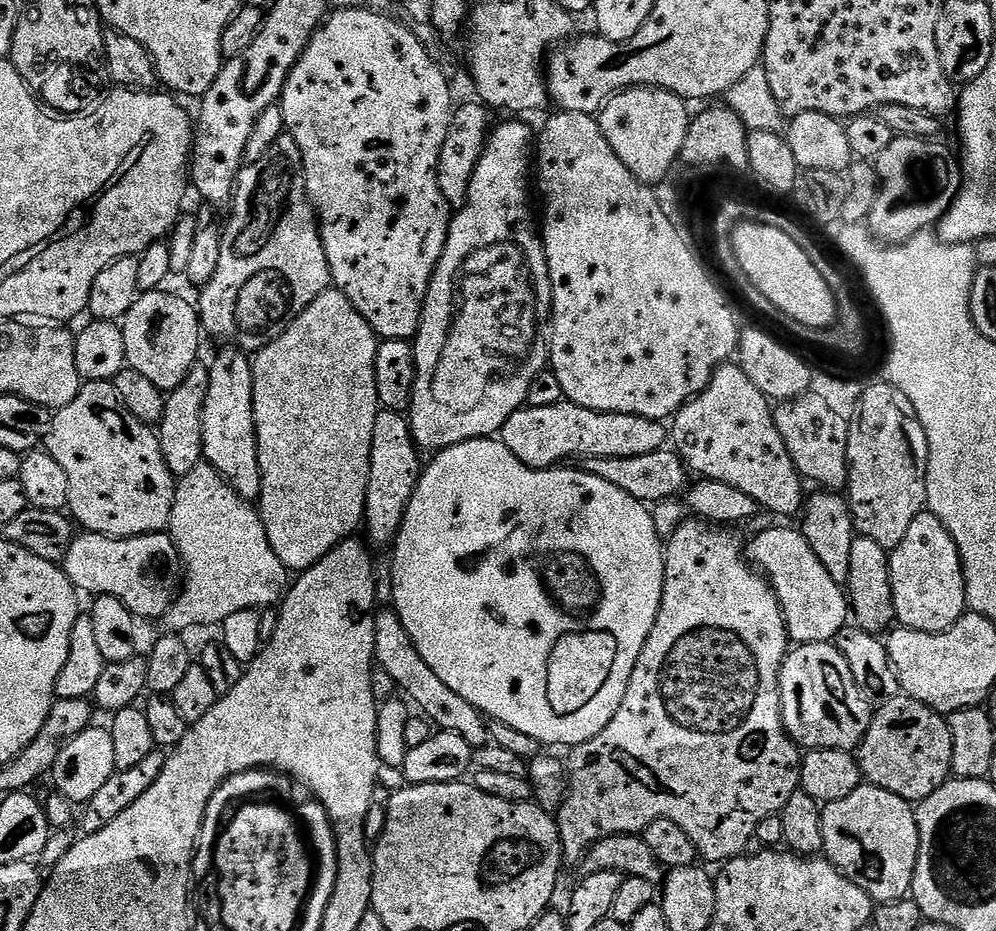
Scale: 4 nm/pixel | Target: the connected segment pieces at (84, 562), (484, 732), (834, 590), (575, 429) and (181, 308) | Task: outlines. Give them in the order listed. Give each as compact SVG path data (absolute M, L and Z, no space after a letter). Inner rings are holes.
M81 531L73 535L62 567L81 593L89 592L92 598L118 598L133 616L145 616L148 620L166 615L182 583L180 555L167 531L151 532L145 536L103 536L97 532Z
M380 610L376 613L375 663L385 668L396 683L397 689L401 693L404 691L403 695L413 705L416 703L429 716L427 719L433 725L436 723L437 729L456 732L458 738L466 738L466 742L473 750L489 743L489 721L474 705L466 702L466 698L454 694L454 690L450 690L450 686L446 686L446 682L442 682L442 678L438 678L438 674L434 674L434 670L430 670L430 666L426 666L426 658L422 658L422 654L418 654L410 634L406 634L406 626L402 626L402 618L398 618L398 614L394 610L387 611Z
M768 528L753 538L746 552L751 563L767 576L769 584L776 591L788 627L789 641L793 645L835 641L837 634L850 620L848 597L842 585L830 578L826 566L818 562L818 554L810 550L810 542L806 542L803 531Z
M561 402L554 406L527 406L519 408L505 422L498 433L498 438L526 466L531 468L550 468L559 465L567 456L579 458L638 458L638 454L654 454L665 447L670 440L670 432L659 420L651 420L645 416L634 414L618 414L617 412L599 412L586 410L577 404Z
M164 291L141 292L134 306L130 306L130 310L124 315L122 327L127 367L150 378L154 386L167 394L182 383L192 365L197 363L202 325L200 313L193 305L191 308L182 297Z

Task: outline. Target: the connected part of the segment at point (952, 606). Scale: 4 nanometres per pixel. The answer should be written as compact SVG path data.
M925 510L914 518L906 538L891 549L888 565L896 620L903 627L919 632L945 632L964 616L968 599L960 551L944 523L932 512Z

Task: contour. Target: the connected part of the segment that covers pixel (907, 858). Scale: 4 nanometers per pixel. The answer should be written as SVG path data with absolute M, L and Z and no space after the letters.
M861 783L854 794L822 808L823 855L874 902L903 900L911 893L920 853L916 808L890 790Z

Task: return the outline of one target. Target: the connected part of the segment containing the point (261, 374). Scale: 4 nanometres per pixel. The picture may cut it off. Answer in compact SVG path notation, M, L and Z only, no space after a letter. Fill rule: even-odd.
M335 290L323 292L310 306L291 321L257 356L252 360L252 377L254 378L254 422L258 434L258 466L262 474L262 490L258 501L258 511L266 526L266 534L270 538L270 546L274 546L274 554L283 562L284 567L299 574L305 568L313 568L330 550L337 548L342 541L349 539L356 527L364 524L364 507L366 506L366 490L370 482L370 450L374 442L374 422L376 415L382 411L378 398L378 386L374 378L374 362L378 337L376 331L368 325L366 318L358 314L358 310L342 293Z

